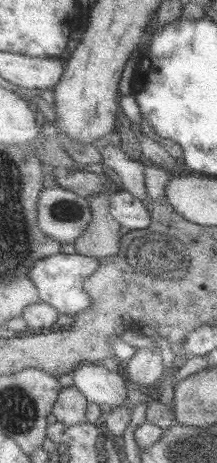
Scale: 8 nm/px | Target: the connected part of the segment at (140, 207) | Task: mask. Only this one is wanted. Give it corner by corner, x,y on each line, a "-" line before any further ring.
126,189
112,195
113,214
119,223
129,230
152,227
156,220
152,216
151,208
150,204

